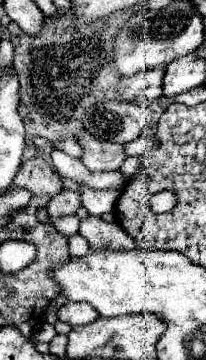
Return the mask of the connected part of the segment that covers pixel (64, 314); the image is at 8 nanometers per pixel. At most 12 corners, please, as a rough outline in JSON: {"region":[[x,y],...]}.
{"region":[[88,303],[60,307],[58,319],[72,327],[98,319],[98,311]]}

